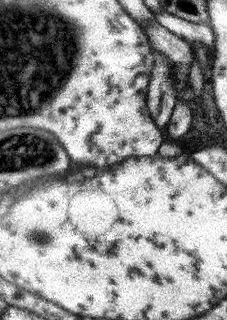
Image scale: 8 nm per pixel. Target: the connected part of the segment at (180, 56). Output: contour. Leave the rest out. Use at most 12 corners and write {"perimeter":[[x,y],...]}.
{"perimeter":[[157,21],[144,33],[150,47],[171,62],[190,66],[190,43]]}

